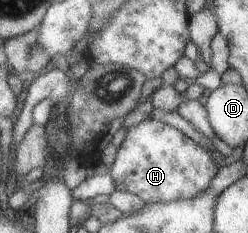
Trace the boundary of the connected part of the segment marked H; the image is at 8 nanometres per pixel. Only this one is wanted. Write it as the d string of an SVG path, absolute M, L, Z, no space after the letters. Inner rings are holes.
M152 118L128 132L111 174L116 178L119 189L136 194L147 204L190 199L208 189L218 173L211 154L169 123Z

